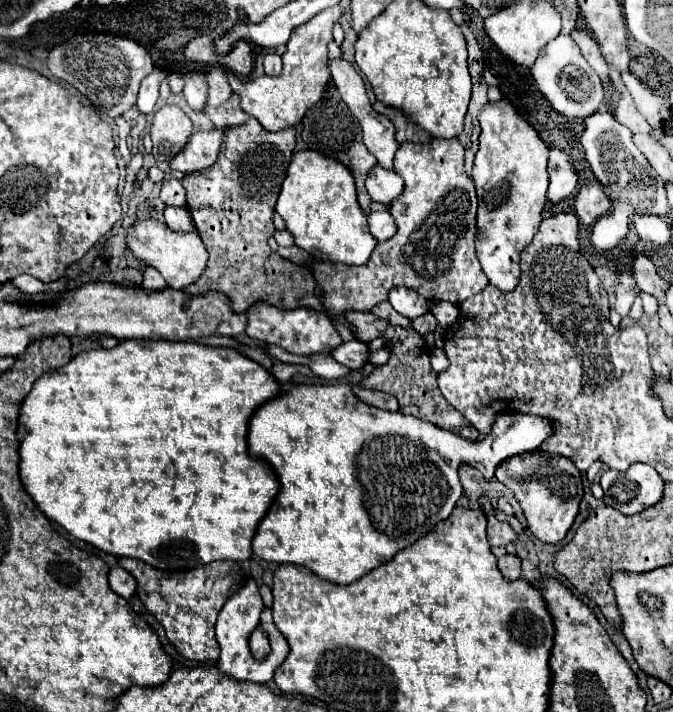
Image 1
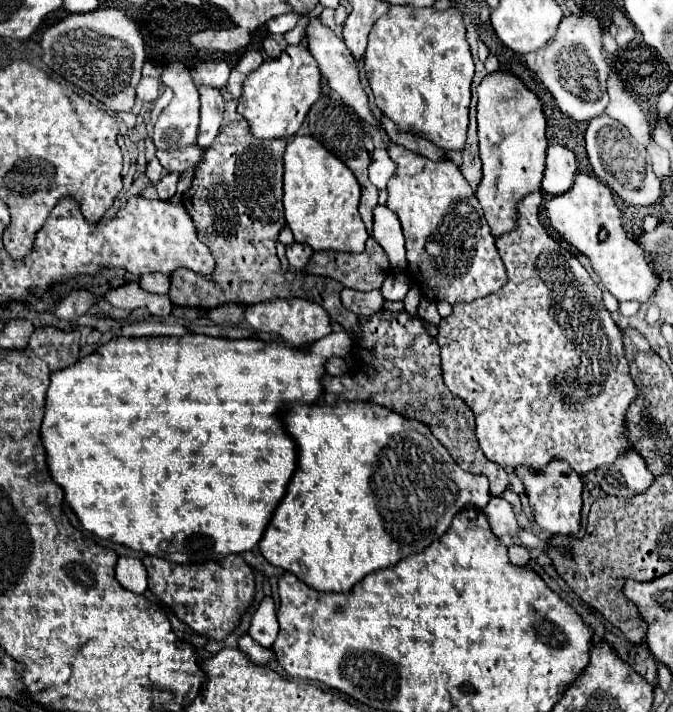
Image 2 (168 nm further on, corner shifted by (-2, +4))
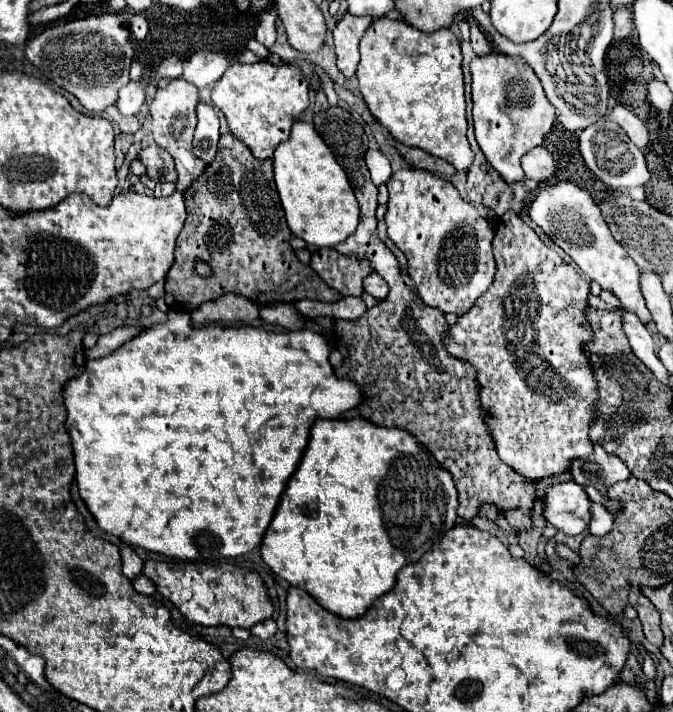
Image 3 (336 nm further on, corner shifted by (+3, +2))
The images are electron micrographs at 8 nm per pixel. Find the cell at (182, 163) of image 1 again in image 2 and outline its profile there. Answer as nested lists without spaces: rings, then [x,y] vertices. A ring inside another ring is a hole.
[[[193,145],[183,147],[183,149],[173,149],[173,151],[157,149],[157,153],[155,153],[155,157],[163,165],[163,169],[169,173],[183,173],[185,169],[197,167],[201,161],[201,155],[203,155],[203,149],[193,147]]]

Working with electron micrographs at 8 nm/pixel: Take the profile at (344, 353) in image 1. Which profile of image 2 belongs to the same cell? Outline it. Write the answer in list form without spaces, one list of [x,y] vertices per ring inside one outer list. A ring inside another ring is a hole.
[[[345,331],[341,333],[331,333],[319,341],[315,341],[313,345],[307,345],[307,347],[299,347],[299,349],[293,349],[291,345],[285,345],[285,343],[275,343],[275,341],[261,341],[261,339],[223,339],[223,337],[211,337],[211,335],[195,335],[195,333],[187,333],[187,335],[181,335],[181,337],[113,337],[109,343],[101,345],[97,351],[93,351],[91,355],[79,359],[75,365],[71,367],[65,367],[65,369],[59,369],[51,375],[51,385],[49,385],[49,391],[47,391],[47,403],[45,403],[45,417],[43,417],[43,425],[41,425],[41,431],[43,431],[43,445],[45,445],[45,451],[47,451],[47,465],[49,465],[49,471],[51,471],[51,477],[53,481],[65,491],[65,503],[77,513],[83,529],[95,533],[97,537],[101,539],[109,539],[113,543],[119,543],[119,545],[125,545],[125,547],[131,547],[135,551],[143,551],[147,555],[157,555],[157,557],[165,557],[169,561],[175,561],[175,563],[203,563],[203,561],[217,561],[217,559],[223,559],[231,553],[243,553],[243,551],[249,551],[253,549],[259,539],[263,537],[263,531],[275,511],[275,507],[279,505],[279,501],[283,499],[285,491],[287,491],[287,483],[297,467],[297,445],[295,441],[291,439],[291,435],[285,431],[285,425],[283,425],[283,413],[287,411],[287,405],[289,403],[317,403],[317,399],[323,395],[323,385],[321,385],[321,379],[325,375],[325,363],[331,359],[331,357],[337,357],[337,355],[347,355],[351,349],[351,339]],[[187,539],[191,539],[191,547],[187,549],[185,543]],[[163,545],[167,545],[167,549],[163,549]]]

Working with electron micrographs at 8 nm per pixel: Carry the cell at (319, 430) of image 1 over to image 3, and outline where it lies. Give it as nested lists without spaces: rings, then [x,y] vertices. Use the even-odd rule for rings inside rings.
[[[316,419],[314,425],[310,427],[310,437],[308,437],[308,445],[304,449],[302,461],[294,471],[294,475],[290,477],[286,491],[282,493],[280,503],[276,507],[274,519],[266,529],[266,535],[260,545],[260,553],[264,563],[276,575],[286,579],[290,585],[296,585],[306,593],[314,595],[314,599],[318,599],[318,603],[322,603],[328,611],[334,611],[336,615],[342,615],[342,617],[358,617],[358,615],[364,615],[366,607],[370,607],[376,595],[384,595],[394,585],[396,573],[404,565],[418,561],[426,551],[432,549],[434,543],[438,543],[444,537],[448,529],[454,527],[458,503],[460,503],[458,489],[452,481],[452,475],[444,467],[440,467],[440,463],[426,451],[426,447],[422,447],[422,443],[418,443],[418,439],[414,439],[414,435],[410,435],[408,431],[398,427],[380,427],[376,423],[370,423],[368,419]]]

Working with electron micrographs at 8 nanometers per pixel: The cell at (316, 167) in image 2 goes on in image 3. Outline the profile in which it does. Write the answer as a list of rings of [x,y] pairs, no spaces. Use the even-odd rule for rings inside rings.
[[[296,121],[290,137],[276,147],[272,159],[276,189],[292,235],[306,241],[310,247],[336,247],[346,241],[358,225],[360,207],[344,169],[314,131],[314,125]]]

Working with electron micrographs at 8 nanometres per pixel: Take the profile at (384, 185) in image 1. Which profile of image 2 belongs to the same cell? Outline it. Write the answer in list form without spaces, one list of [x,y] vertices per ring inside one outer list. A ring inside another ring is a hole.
[[[375,149],[373,157],[371,157],[371,165],[369,165],[369,181],[377,189],[385,189],[387,181],[393,177],[395,169],[397,169],[397,165],[389,157],[389,153],[385,149]]]

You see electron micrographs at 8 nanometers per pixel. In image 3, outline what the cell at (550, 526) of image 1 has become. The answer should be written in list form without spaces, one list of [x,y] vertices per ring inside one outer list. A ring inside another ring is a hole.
[[[574,481],[554,483],[544,497],[544,519],[564,535],[578,535],[590,523],[590,499]]]

